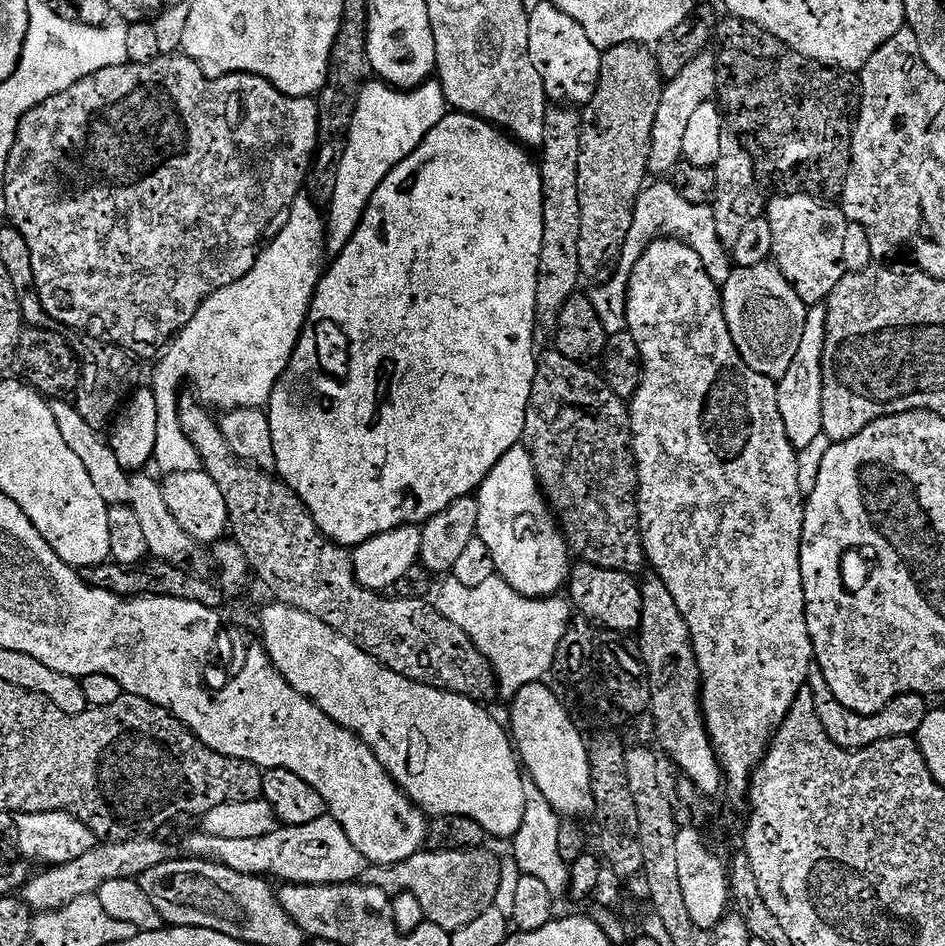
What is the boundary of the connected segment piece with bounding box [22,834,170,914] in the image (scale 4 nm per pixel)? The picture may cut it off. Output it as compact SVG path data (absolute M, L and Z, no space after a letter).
M145 834L130 842L97 843L96 848L90 850L90 854L82 854L82 858L74 862L57 864L41 871L44 872L41 876L25 886L22 899L33 913L53 912L74 902L74 898L99 893L101 886L106 882L137 879L146 874L146 870L154 870L154 866L162 866L162 862L170 858L167 846L160 840L152 839L156 838Z

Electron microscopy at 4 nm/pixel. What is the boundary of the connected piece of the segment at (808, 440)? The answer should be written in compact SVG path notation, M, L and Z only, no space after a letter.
M812 306L808 309L806 330L802 330L802 342L798 345L798 354L790 362L790 370L777 383L778 410L786 426L786 438L797 450L808 448L816 439L821 439L822 426L822 350L826 346L827 307Z

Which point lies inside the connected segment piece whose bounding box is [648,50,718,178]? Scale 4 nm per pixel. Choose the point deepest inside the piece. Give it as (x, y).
(696, 86)

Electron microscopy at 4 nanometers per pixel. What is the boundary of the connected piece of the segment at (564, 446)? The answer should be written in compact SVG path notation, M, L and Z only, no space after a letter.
M549 350L548 353L539 357L536 365L536 377L532 383L532 393L530 402L526 410L526 426L524 427L523 447L527 448L530 458L534 462L536 480L540 483L540 490L544 494L544 499L548 501L559 525L560 531L564 533L564 539L568 541L568 547L573 553L580 555L579 559L586 564L593 564L599 568L605 568L611 572L627 572L629 574L640 574L646 568L646 557L644 555L644 539L640 533L640 501L638 493L640 490L640 479L636 473L636 456L632 453L632 418L630 408L625 401L610 390L603 375L596 372L595 367L587 363L579 364L570 358L566 358L558 351Z

